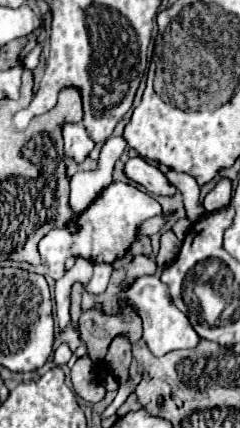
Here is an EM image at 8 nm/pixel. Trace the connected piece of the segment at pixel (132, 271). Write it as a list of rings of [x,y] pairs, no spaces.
[[[137,255],[137,257],[133,257],[133,259],[127,263],[125,269],[127,269],[127,279],[125,279],[125,283],[123,283],[121,287],[129,285],[133,279],[137,279],[137,277],[141,277],[141,275],[153,275],[153,273],[157,271],[157,265],[155,265],[155,261],[147,259],[147,257],[143,257],[143,255]]]

